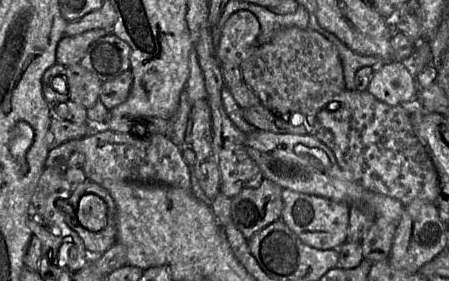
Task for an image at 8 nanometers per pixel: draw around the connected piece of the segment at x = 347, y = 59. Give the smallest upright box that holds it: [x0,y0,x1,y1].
[308,16,384,90]

